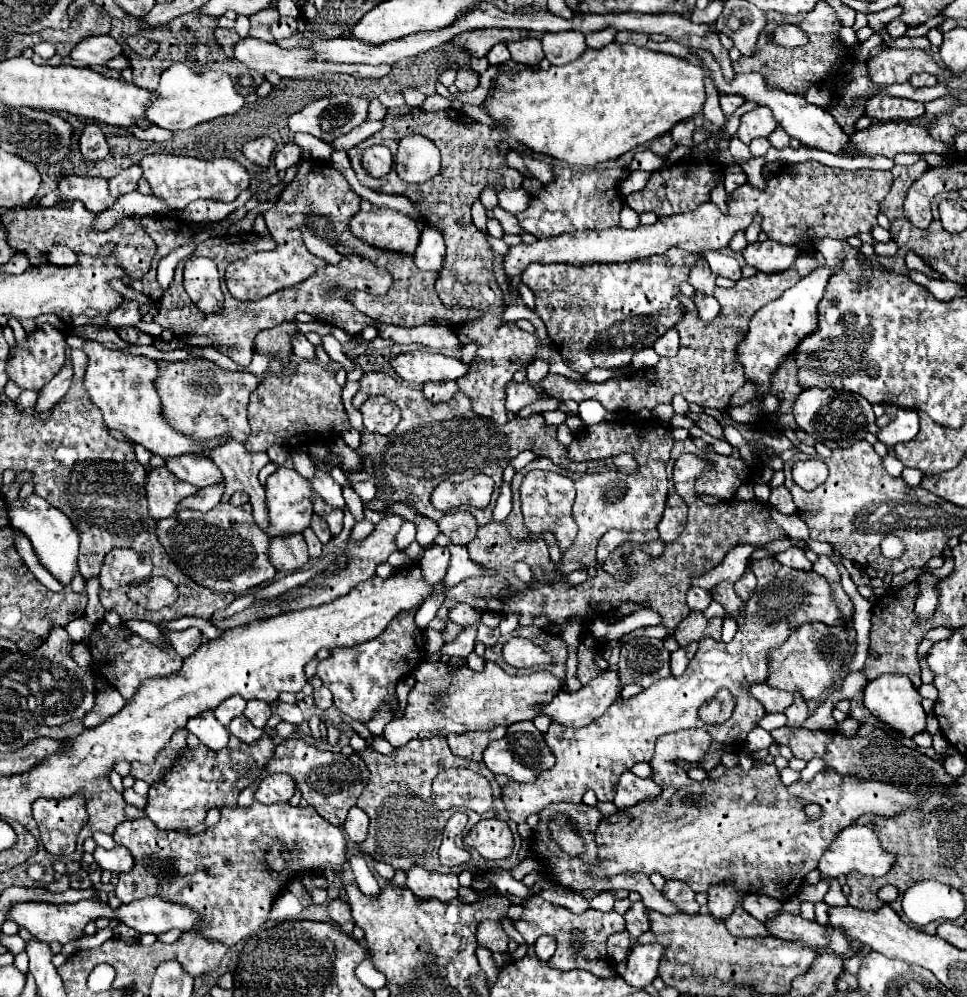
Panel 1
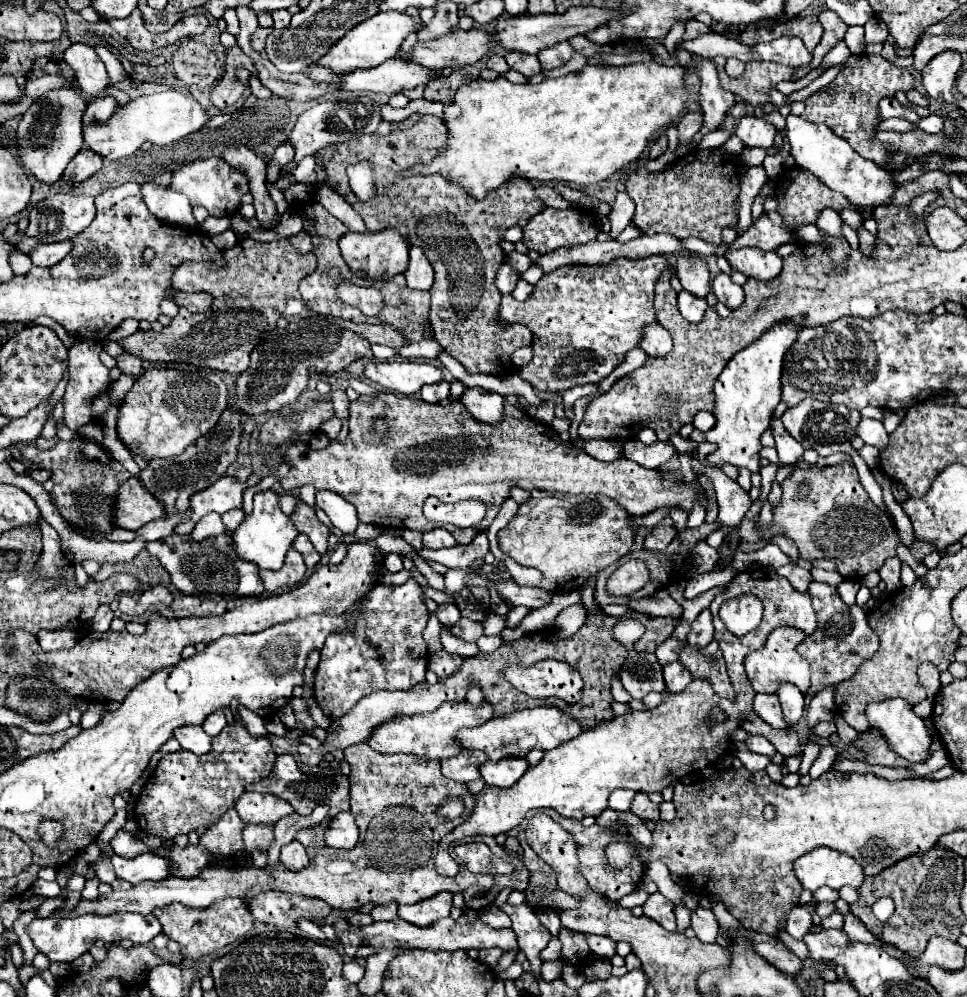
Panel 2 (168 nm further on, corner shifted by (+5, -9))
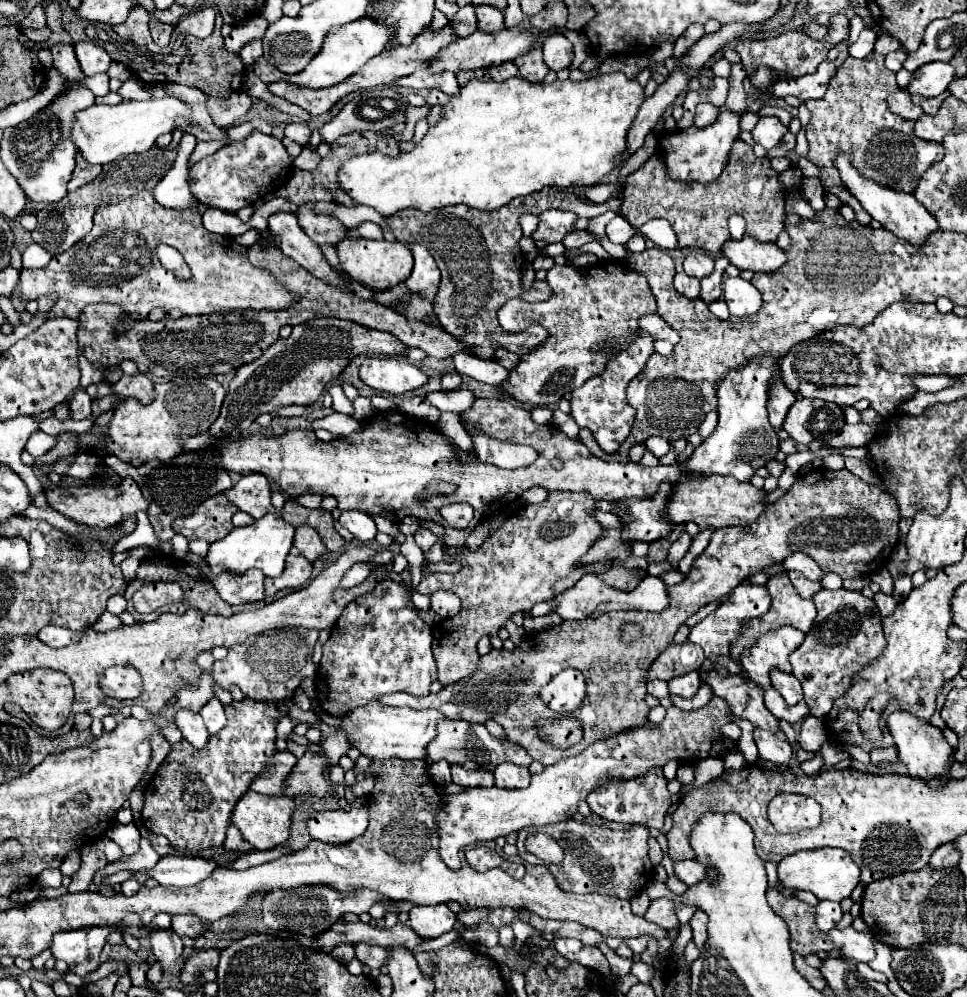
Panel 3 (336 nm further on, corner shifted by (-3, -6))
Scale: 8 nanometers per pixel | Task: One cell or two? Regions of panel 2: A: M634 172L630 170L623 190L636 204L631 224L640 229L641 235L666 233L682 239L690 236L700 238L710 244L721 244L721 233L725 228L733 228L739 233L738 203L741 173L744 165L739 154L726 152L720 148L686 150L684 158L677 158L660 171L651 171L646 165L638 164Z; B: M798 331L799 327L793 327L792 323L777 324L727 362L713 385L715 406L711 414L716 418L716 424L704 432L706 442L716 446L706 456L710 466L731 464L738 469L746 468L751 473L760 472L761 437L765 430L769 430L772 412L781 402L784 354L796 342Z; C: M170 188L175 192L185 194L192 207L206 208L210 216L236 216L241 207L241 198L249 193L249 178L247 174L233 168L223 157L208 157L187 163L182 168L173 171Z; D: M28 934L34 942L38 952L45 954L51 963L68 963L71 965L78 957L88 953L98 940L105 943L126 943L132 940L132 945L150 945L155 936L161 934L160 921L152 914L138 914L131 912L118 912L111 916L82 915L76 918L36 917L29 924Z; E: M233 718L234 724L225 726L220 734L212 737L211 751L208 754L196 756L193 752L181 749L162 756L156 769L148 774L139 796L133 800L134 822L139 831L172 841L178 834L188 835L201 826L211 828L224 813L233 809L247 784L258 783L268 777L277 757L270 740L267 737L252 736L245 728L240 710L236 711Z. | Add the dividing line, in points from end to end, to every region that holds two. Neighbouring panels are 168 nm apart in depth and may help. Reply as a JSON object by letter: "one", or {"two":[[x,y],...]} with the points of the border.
{"A":"one","B":"one","C":"one","D":"one","E":"one"}

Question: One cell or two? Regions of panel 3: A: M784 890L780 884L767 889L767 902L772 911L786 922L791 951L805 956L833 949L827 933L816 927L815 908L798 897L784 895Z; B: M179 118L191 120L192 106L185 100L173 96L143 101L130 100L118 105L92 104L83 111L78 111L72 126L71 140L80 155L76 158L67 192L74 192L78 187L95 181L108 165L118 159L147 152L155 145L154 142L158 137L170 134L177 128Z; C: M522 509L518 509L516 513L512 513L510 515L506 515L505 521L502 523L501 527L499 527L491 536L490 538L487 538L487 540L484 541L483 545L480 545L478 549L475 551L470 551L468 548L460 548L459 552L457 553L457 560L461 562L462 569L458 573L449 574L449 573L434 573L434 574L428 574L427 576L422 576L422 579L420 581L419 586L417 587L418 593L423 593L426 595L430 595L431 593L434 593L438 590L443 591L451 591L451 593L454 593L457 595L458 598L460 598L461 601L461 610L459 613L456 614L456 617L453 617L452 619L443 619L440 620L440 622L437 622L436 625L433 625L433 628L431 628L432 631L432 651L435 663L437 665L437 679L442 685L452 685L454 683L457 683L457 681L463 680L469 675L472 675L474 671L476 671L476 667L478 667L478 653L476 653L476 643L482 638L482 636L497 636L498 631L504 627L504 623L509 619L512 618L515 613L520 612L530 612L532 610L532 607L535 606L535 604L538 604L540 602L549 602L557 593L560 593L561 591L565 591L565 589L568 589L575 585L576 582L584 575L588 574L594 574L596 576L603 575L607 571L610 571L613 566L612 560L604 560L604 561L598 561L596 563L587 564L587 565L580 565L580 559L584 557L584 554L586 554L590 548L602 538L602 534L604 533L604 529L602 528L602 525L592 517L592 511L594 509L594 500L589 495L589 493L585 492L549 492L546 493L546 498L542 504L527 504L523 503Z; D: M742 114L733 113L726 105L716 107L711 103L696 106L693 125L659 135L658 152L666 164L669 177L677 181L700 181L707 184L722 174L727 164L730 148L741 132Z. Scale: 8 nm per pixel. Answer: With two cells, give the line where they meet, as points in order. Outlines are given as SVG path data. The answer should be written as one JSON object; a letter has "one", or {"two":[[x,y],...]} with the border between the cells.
{"A":"one","B":{"two":[[79,155],[89,163],[99,163],[105,167]]},"C":"one","D":{"two":[[719,108],[717,111],[718,115],[711,123],[701,128],[693,125]]}}

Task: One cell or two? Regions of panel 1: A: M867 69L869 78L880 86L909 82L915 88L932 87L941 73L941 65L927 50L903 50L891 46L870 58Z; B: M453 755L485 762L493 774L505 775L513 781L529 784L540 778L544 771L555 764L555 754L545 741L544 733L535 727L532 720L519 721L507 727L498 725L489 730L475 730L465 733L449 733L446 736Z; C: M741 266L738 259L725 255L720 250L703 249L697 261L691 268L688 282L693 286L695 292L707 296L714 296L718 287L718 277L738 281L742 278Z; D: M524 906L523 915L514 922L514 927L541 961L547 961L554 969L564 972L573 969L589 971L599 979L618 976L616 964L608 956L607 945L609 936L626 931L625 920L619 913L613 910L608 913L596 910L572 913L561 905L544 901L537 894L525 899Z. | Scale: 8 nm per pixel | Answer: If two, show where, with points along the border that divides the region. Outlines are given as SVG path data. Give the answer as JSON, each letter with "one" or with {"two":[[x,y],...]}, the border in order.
{"A":{"two":[[935,76],[932,73],[923,71],[913,74],[908,81]]},"B":{"two":[[507,727],[501,738],[493,740],[482,751],[482,759]]},"C":{"two":[[699,254],[709,265],[710,270],[718,276]]},"D":{"two":[[531,947],[540,936],[551,935],[555,939],[556,945],[554,953],[548,961]]}}

